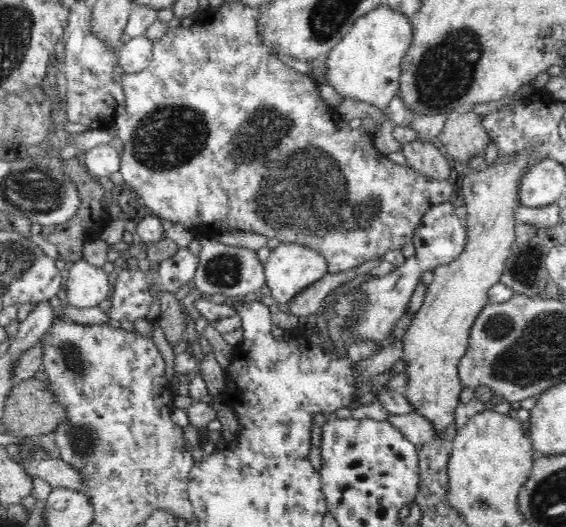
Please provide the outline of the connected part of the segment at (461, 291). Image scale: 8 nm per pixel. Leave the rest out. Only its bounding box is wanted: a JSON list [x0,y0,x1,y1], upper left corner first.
[402,145,540,434]

